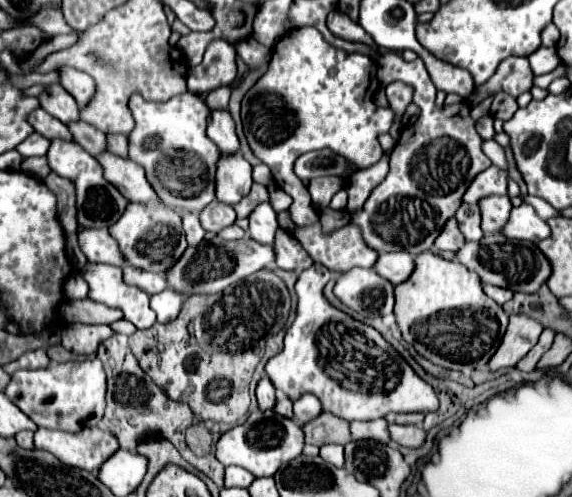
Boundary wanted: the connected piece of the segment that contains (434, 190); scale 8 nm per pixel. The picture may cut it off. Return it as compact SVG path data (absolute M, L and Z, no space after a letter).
M377 51L375 61L377 61L377 75L379 75L381 83L405 81L405 83L415 87L413 103L419 105L421 115L417 117L417 121L413 125L409 123L403 129L401 141L391 153L391 167L389 167L387 177L377 187L373 187L373 191L367 197L365 205L359 211L351 213L351 221L349 223L361 227L361 235L365 239L365 245L373 247L379 253L383 253L383 251L409 251L411 255L419 255L419 253L429 251L433 247L433 241L441 233L445 221L451 219L455 215L457 207L461 205L461 197L463 197L465 189L469 187L469 183L475 179L477 173L485 171L491 165L491 161L481 151L483 139L475 131L475 121L469 117L471 109L469 109L467 103L443 105L441 109L435 107L437 89L435 89L429 73L425 69L425 63L419 57L415 61L405 61L399 53L393 53L393 51L379 53Z

